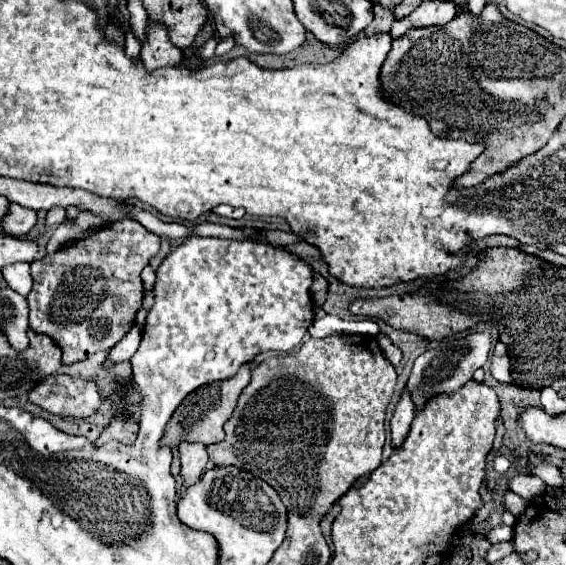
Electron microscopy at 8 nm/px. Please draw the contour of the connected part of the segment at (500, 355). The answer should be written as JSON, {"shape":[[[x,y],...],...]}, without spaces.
{"shape":[[[496,343],[492,349],[492,359],[490,359],[490,373],[496,381],[500,383],[510,383],[510,359],[506,355],[504,343]]]}

